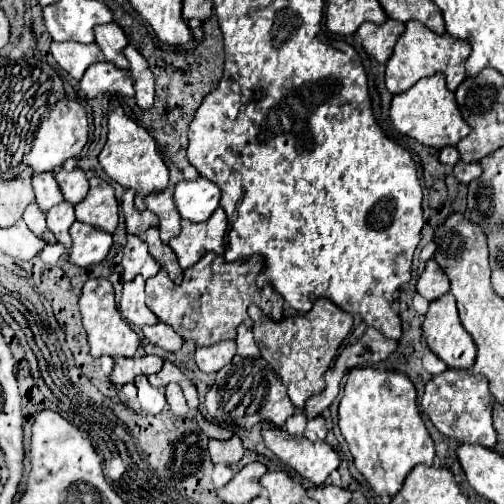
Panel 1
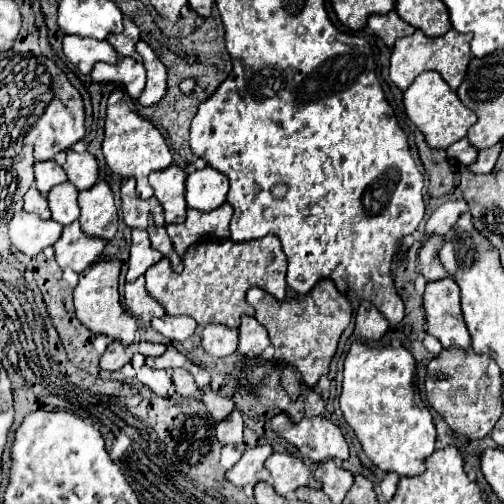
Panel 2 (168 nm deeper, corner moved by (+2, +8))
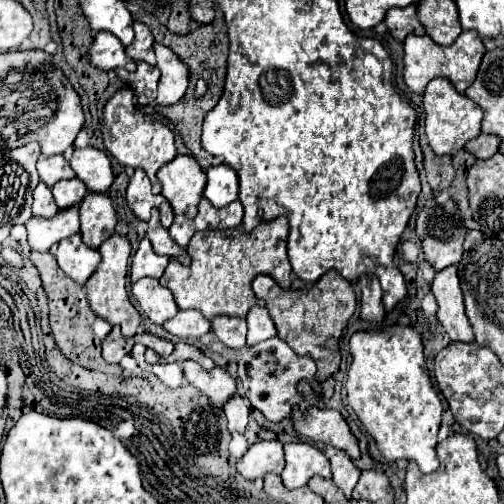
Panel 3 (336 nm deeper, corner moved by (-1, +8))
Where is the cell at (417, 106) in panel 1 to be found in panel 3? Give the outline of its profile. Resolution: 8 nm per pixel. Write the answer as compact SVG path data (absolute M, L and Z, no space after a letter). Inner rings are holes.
M435 78L425 86L423 110L425 110L427 140L435 154L451 154L453 150L461 150L465 142L479 136L481 132L483 110L473 100L469 100L465 94L459 94L455 86L445 78Z

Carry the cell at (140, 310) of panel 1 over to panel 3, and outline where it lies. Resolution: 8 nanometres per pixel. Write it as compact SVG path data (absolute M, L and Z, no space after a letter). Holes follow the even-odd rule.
M141 278L131 284L131 294L153 324L163 324L165 320L173 318L177 314L177 304L173 300L173 294L159 284L155 278Z

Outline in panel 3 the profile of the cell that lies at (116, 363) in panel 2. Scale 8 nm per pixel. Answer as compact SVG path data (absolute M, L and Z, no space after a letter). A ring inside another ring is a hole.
M113 328L111 334L103 342L103 358L105 358L105 362L117 364L125 354L131 352L133 344L135 344L133 338L123 338L123 334L117 328Z

